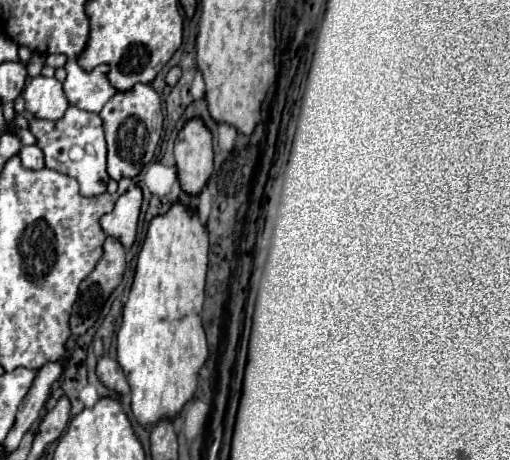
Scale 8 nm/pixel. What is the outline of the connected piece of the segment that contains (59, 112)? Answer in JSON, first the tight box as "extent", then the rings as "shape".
{"extent":[24,76,68,120],"shape":[[[36,76],[24,88],[26,110],[32,112],[36,118],[58,120],[64,116],[68,108],[68,100],[62,92],[62,84],[56,78]]]}

